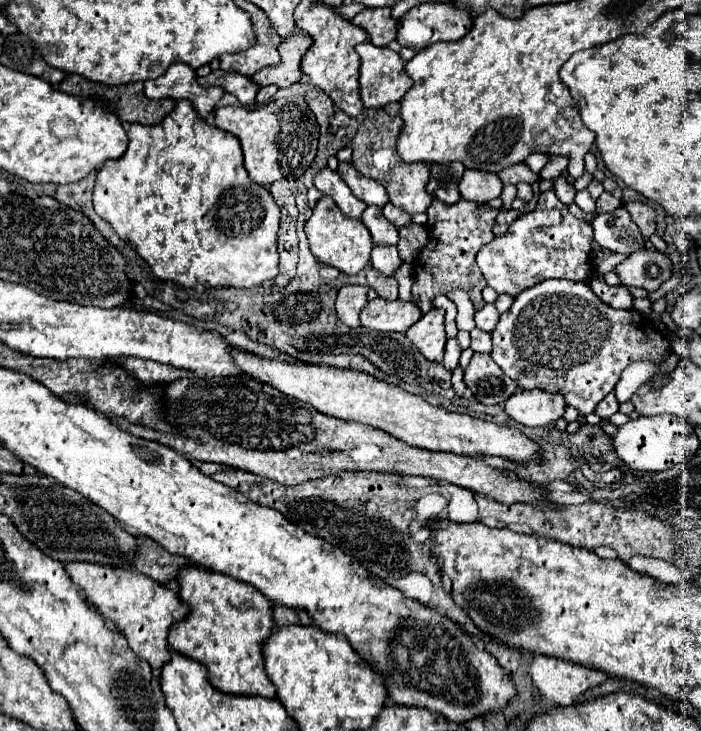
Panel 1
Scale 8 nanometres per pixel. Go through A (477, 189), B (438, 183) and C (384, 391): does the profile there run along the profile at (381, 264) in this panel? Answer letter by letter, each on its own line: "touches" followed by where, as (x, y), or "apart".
A: apart
B: apart
C: apart

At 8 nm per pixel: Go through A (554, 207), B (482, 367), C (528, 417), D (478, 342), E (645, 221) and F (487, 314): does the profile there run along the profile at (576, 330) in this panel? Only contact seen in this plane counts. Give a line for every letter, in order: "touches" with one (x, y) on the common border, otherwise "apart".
A: touches (550, 279)
B: touches (503, 371)
C: touches (547, 391)
D: touches (492, 342)
E: apart
F: touches (496, 324)

